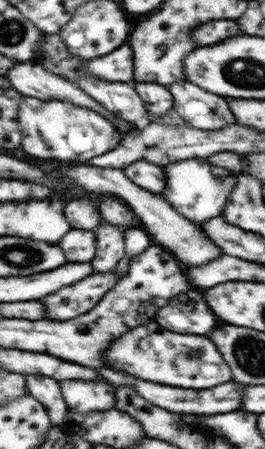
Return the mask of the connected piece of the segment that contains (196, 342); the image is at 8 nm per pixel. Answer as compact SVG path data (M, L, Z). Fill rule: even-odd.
M158 323L138 327L124 335L115 339L112 347L106 349L108 353L105 355L105 361L107 361L106 364L128 375L154 383L172 385L172 387L184 387L184 389L210 389L232 379L226 361L222 359L216 345L208 337L174 333L164 329ZM130 335L148 335L148 337L138 341L138 339L128 339ZM146 341L150 341L150 345Z

